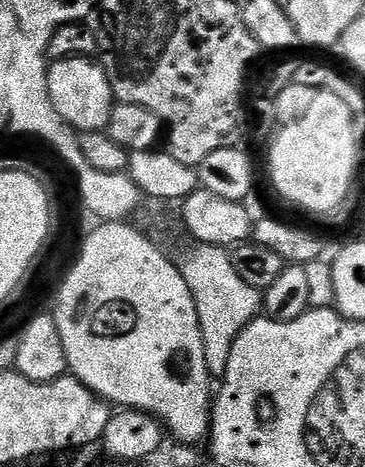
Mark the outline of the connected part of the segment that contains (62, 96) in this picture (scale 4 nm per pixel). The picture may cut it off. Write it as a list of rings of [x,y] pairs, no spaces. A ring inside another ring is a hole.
[[[76,56],[52,61],[45,74],[45,85],[51,106],[55,106],[59,118],[70,128],[81,134],[108,129],[115,97],[104,67],[96,59]]]

